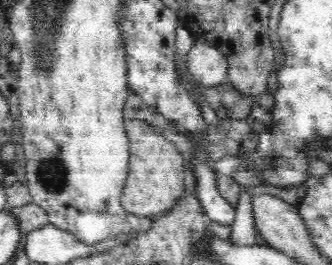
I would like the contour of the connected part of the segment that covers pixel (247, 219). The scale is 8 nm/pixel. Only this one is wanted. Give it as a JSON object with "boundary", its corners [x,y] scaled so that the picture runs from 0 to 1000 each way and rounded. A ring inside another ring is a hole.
{"boundary":[[[729,706],[714,789],[714,842],[696,860],[693,909],[717,928],[765,928],[789,917],[759,808],[759,725],[771,709]]]}

